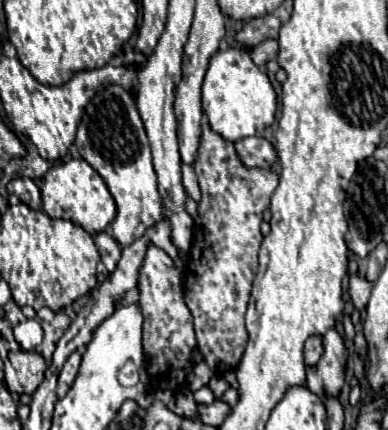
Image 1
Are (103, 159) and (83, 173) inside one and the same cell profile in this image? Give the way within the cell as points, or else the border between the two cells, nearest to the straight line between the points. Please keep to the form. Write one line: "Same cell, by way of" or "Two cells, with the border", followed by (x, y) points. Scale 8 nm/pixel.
Two cells, with the border (82, 158), (102, 177), (106, 187), (108, 187), (108, 191), (110, 191), (116, 202), (116, 216), (111, 222), (109, 229)

